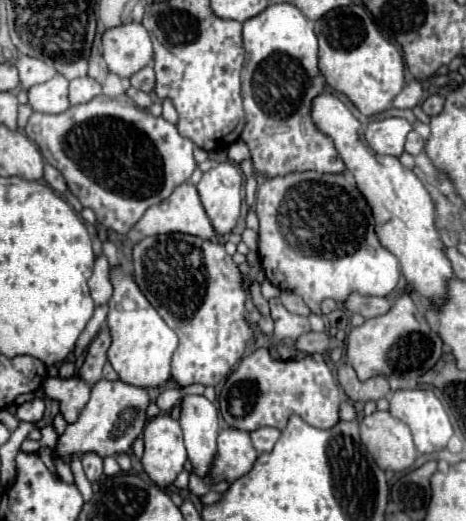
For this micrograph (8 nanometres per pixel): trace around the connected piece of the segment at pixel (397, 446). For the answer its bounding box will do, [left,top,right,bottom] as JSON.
[360,410,416,472]

